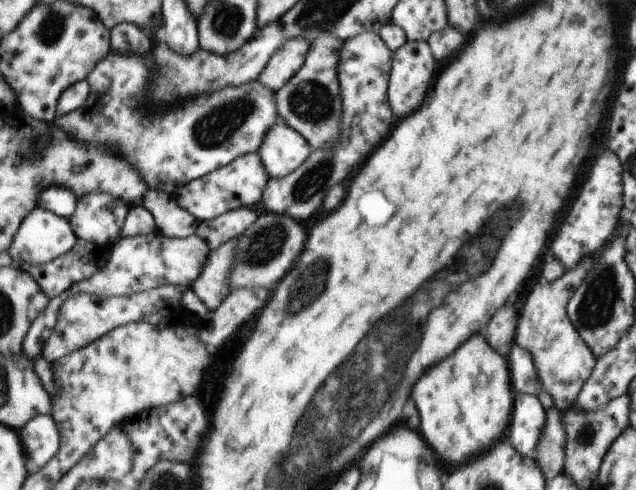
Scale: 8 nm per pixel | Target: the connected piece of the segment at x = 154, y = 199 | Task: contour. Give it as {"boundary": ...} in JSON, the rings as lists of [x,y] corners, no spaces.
{"boundary":[[[149,188],[143,206],[153,214],[157,231],[167,237],[184,238],[196,233],[196,217],[179,207],[176,196]]]}

